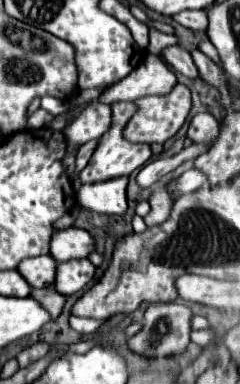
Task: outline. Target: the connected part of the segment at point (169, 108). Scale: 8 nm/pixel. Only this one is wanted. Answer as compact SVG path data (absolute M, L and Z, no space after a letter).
M182 83L168 95L146 95L134 101L136 115L126 127L126 139L136 143L164 143L176 135L190 111L190 89Z

